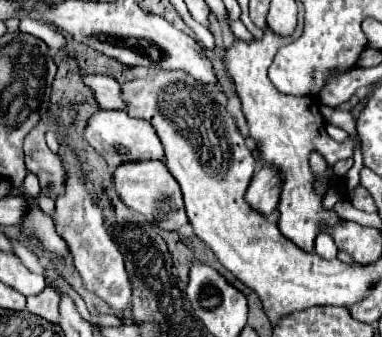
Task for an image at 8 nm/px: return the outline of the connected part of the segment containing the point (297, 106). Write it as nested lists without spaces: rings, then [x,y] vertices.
[[[263,37],[259,41],[245,43],[235,39],[227,49],[227,71],[235,83],[237,95],[241,99],[243,115],[249,123],[249,137],[255,143],[255,157],[261,163],[273,165],[281,177],[281,197],[279,197],[279,231],[293,241],[303,251],[313,251],[313,241],[319,233],[319,223],[337,223],[335,211],[325,211],[321,207],[321,197],[313,193],[313,175],[309,171],[309,153],[319,151],[329,165],[339,159],[353,157],[355,149],[361,145],[357,137],[349,136],[343,143],[333,141],[325,131],[325,119],[319,115],[319,103],[313,97],[285,95],[271,85],[267,69],[281,45],[289,43],[289,37]]]

